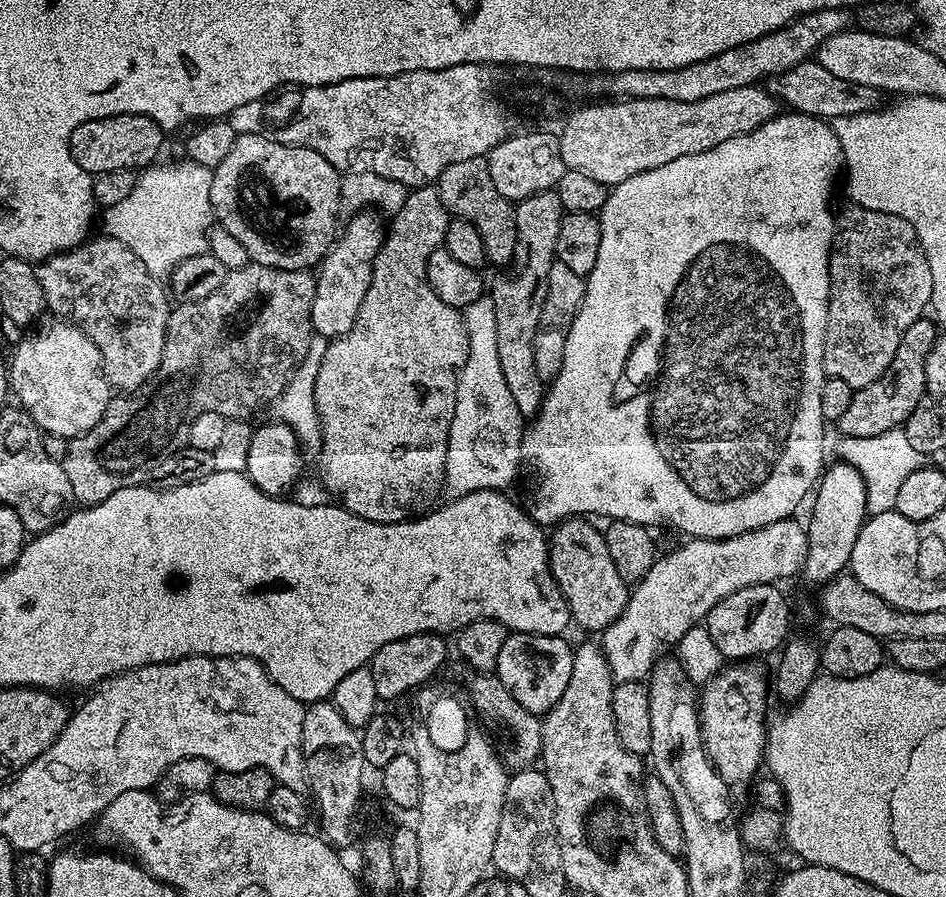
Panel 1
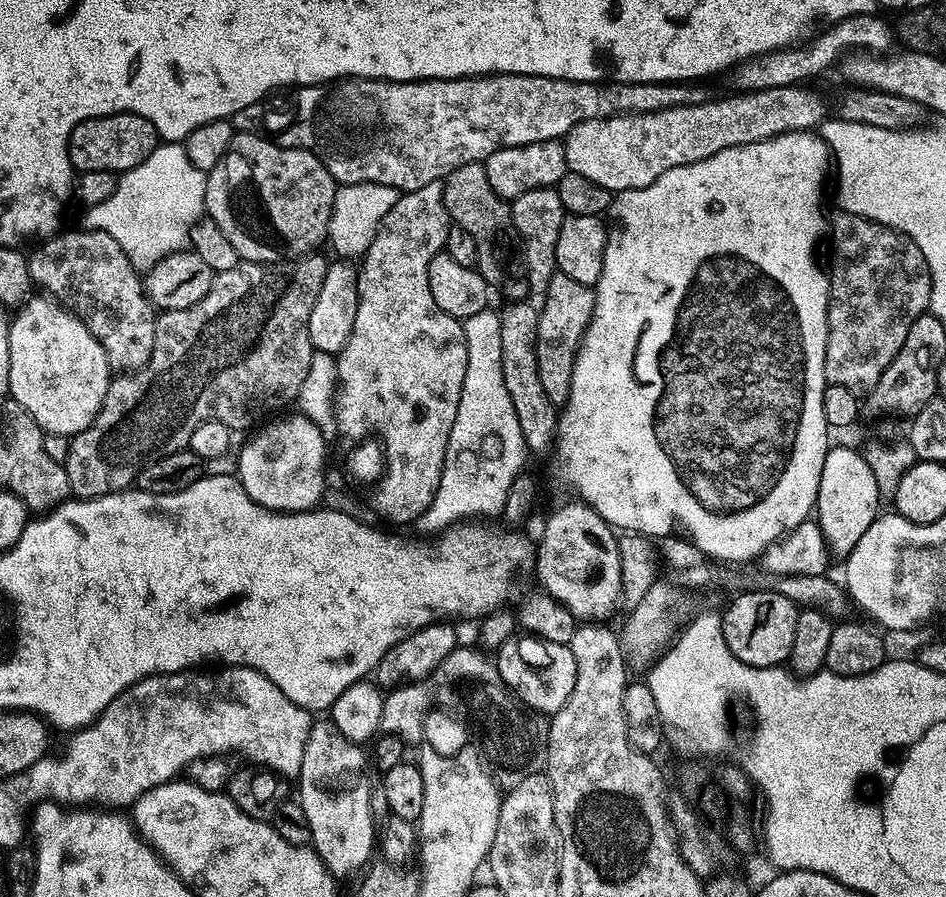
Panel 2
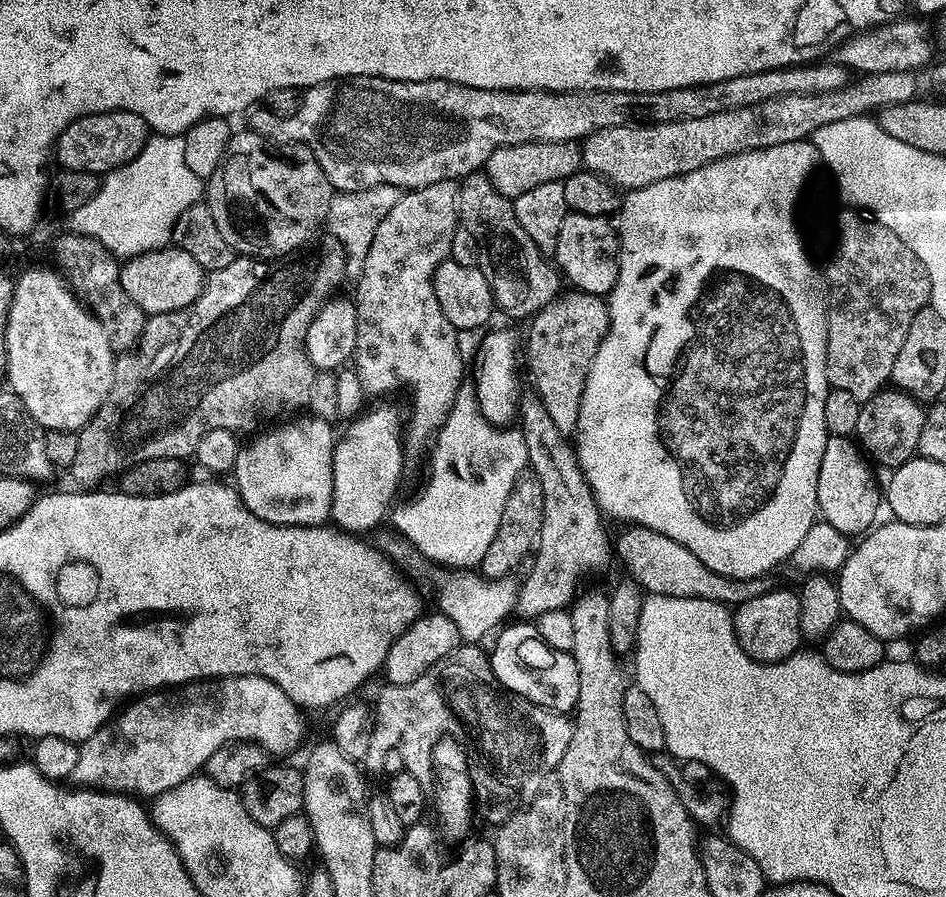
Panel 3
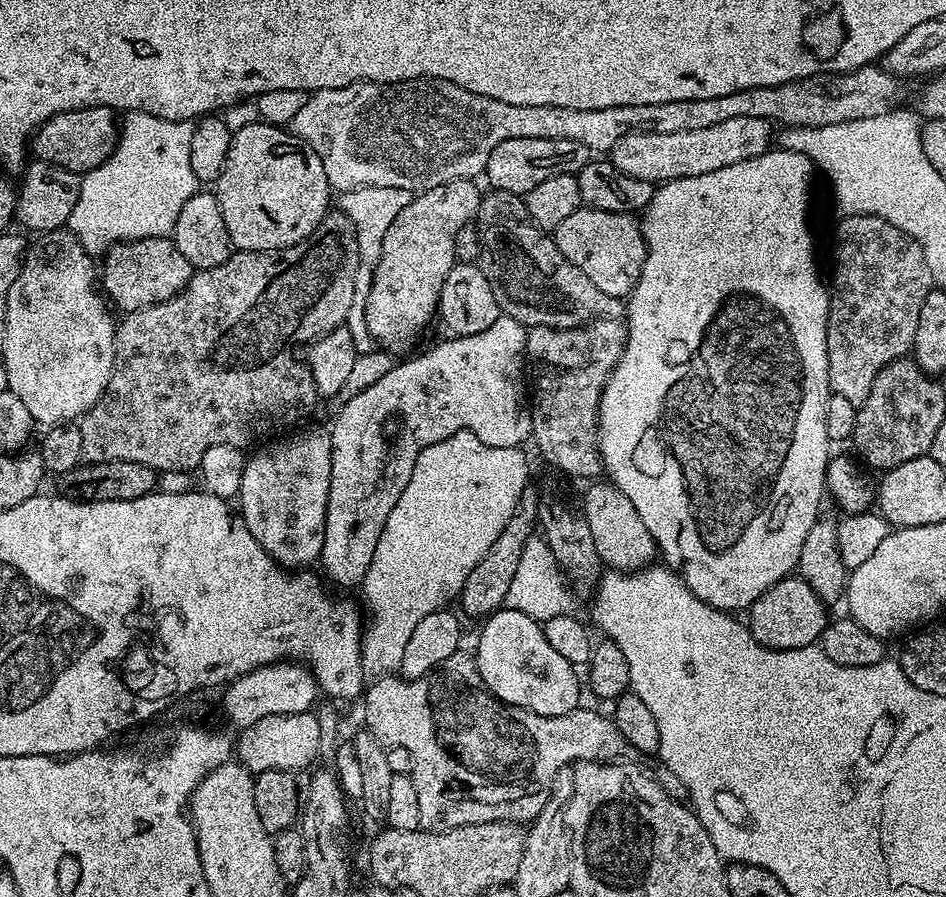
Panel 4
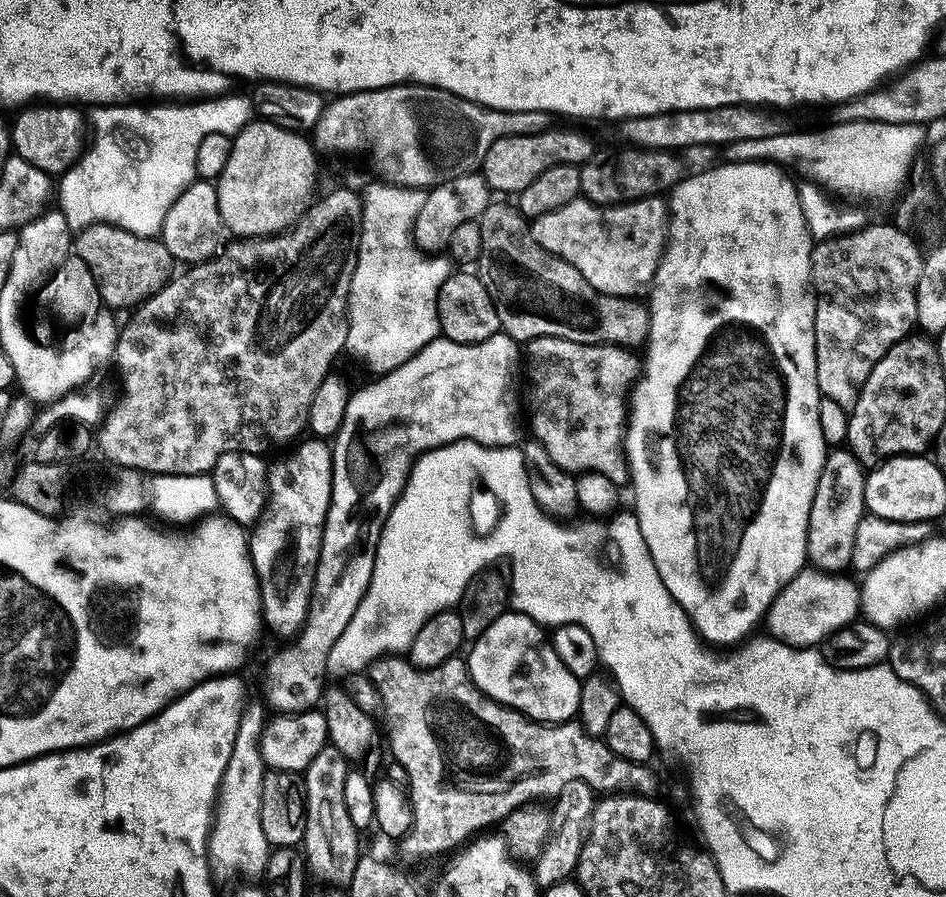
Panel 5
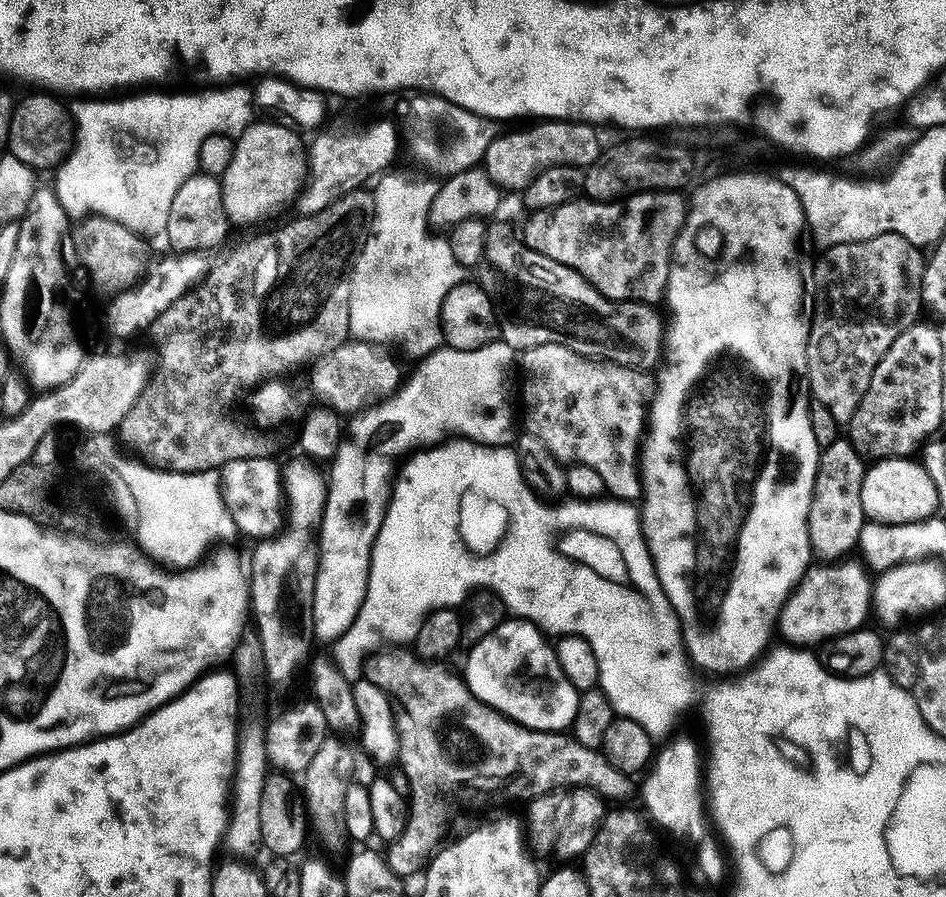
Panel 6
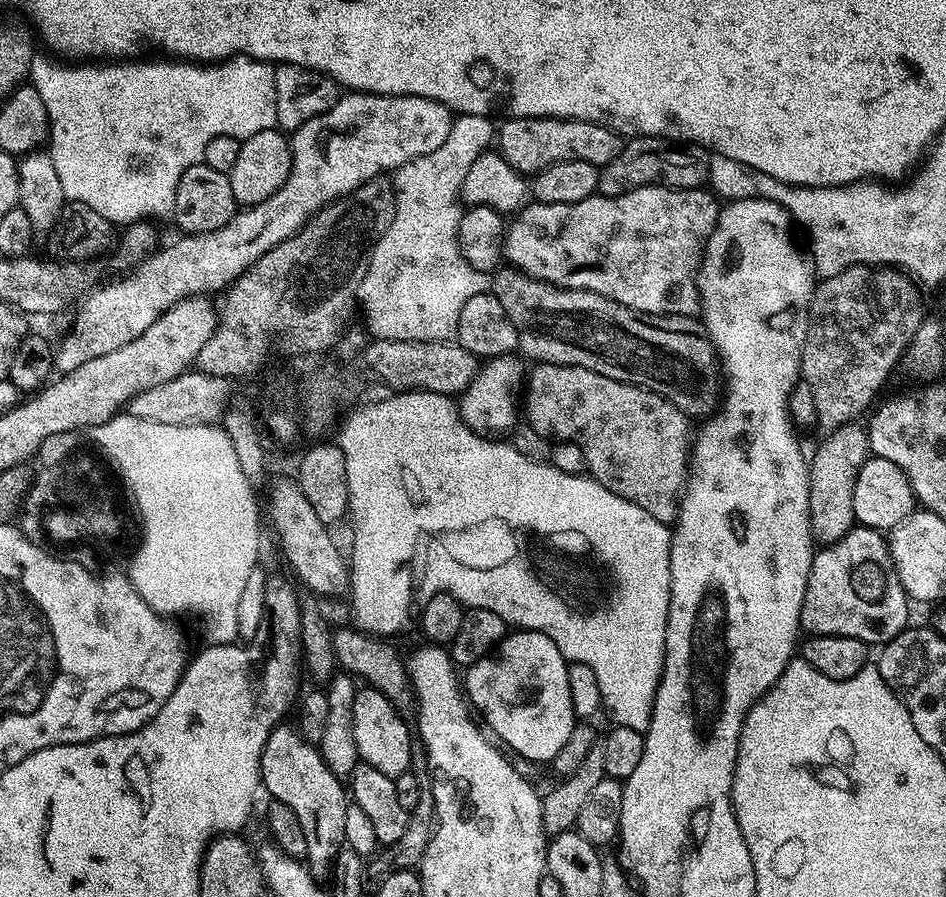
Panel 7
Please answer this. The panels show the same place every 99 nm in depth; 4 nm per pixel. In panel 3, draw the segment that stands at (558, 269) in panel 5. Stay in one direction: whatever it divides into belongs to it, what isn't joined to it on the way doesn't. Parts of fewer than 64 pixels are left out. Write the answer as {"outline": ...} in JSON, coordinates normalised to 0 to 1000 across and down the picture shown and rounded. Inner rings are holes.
{"outline":[[[511,191],[500,192],[485,202],[486,243],[489,253],[505,265],[507,280],[507,300],[512,303],[514,314],[518,314],[520,333],[533,348],[541,352],[561,355],[573,347],[576,340],[571,329],[579,332],[593,324],[594,308],[582,293],[575,294],[576,282],[556,261],[552,247],[543,239],[543,230],[538,220],[526,216]]]}

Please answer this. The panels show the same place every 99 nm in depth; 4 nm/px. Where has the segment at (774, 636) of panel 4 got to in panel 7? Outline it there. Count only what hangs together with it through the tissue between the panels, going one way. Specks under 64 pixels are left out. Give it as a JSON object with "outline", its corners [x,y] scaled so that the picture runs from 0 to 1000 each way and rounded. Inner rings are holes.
{"outline":[[[905,586],[886,605],[868,610],[859,619],[846,681],[846,698],[859,709],[893,709],[907,711],[919,720],[933,720],[961,699],[960,673],[962,666],[947,643],[936,599],[927,590]]]}

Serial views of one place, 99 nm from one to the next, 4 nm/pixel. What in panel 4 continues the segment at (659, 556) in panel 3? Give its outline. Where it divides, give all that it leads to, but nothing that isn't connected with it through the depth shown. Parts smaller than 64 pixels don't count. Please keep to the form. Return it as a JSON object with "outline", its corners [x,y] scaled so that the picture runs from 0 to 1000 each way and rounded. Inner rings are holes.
{"outline":[[[641,535],[629,536],[622,543],[624,544],[615,555],[613,570],[627,596],[635,628],[650,637],[677,637],[688,630],[692,625],[690,622],[695,621],[696,612],[666,555]]]}

